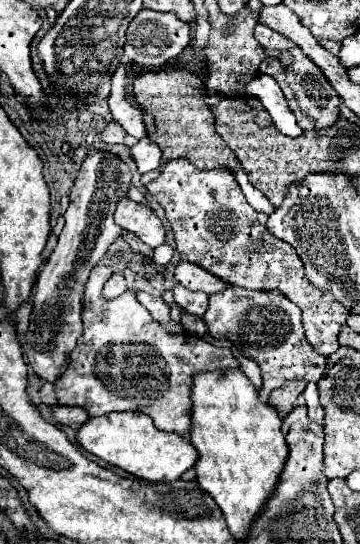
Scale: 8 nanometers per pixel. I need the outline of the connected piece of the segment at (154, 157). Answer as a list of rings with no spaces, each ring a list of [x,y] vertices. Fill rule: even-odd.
[[[144,137],[136,145],[130,147],[130,155],[132,155],[134,163],[138,165],[138,171],[148,173],[148,171],[154,171],[160,165],[162,153],[160,153],[160,147],[154,141]]]

